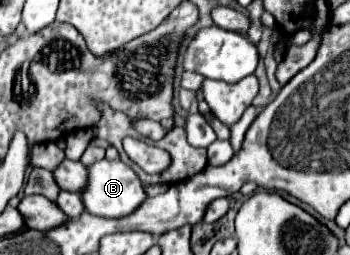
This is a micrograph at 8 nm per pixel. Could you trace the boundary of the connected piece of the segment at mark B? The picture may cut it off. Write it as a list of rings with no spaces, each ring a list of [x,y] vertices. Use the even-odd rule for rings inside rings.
[[[100,160],[92,166],[88,166],[88,186],[82,194],[84,208],[100,218],[124,218],[126,214],[132,214],[132,210],[138,210],[138,206],[146,200],[144,184],[140,182],[138,174],[120,160]]]

